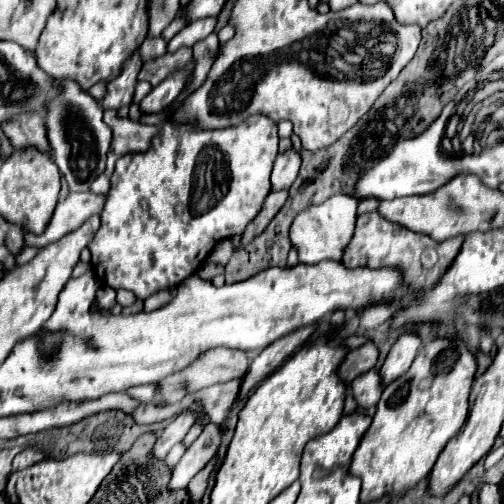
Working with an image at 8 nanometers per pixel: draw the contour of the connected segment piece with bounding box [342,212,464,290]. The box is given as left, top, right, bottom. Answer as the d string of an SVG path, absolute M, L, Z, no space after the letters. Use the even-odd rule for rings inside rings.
M378 212L362 214L356 222L356 232L352 238L352 246L346 246L344 252L344 266L356 268L356 266L368 266L368 268L382 268L382 266L400 266L404 270L404 278L412 288L430 288L440 274L452 264L456 254L460 252L464 236L454 236L452 240L436 242L430 236L424 236L420 232L412 232L404 228L402 224L392 224L390 220L384 220Z

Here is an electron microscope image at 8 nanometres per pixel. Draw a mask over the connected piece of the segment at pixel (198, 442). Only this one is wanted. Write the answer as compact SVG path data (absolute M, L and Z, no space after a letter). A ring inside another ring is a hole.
M208 424L202 434L192 442L192 446L184 452L184 456L180 458L180 462L176 464L168 490L176 492L188 486L188 482L192 480L192 476L202 470L214 456L216 450L220 446L220 428L216 424Z

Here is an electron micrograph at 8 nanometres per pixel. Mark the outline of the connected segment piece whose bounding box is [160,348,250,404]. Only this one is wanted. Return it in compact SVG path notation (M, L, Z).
M214 348L208 350L206 354L202 354L194 364L190 364L188 368L160 380L160 392L162 392L162 404L174 404L174 402L182 402L188 392L196 392L200 388L218 384L218 382L228 382L234 380L236 376L244 376L246 370L250 366L250 358L248 352L242 350L232 350L232 348Z

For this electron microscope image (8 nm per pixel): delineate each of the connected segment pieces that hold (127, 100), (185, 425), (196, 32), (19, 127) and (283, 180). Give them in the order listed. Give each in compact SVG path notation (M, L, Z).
M136 48L132 52L132 56L124 62L124 68L120 70L120 74L108 82L108 92L102 98L102 108L122 108L122 106L130 106L132 104L132 96L134 96L134 88L136 88L136 76L142 68L142 58L140 58L140 48Z
M192 404L186 412L182 412L180 416L176 416L176 418L158 434L158 440L156 440L154 448L152 448L156 460L164 460L166 454L170 452L170 448L172 448L174 444L178 444L178 442L184 440L184 436L188 434L188 430L190 430L190 428L194 426L194 422L196 422L196 418L194 418L196 412L202 412L202 408L200 408L198 404Z
M202 18L202 20L196 20L196 22L184 26L168 42L168 52L176 52L182 46L194 46L198 40L204 40L208 34L212 34L214 26L216 26L216 18Z
M28 112L28 114L20 114L8 122L2 124L6 136L12 140L14 148L28 148L34 146L40 152L50 152L50 144L48 144L48 134L44 128L44 114L38 112Z
M290 150L286 154L278 154L278 158L274 160L272 178L270 178L274 192L288 190L292 186L292 182L298 176L300 162L302 162L302 158L300 158L300 154L296 150Z

